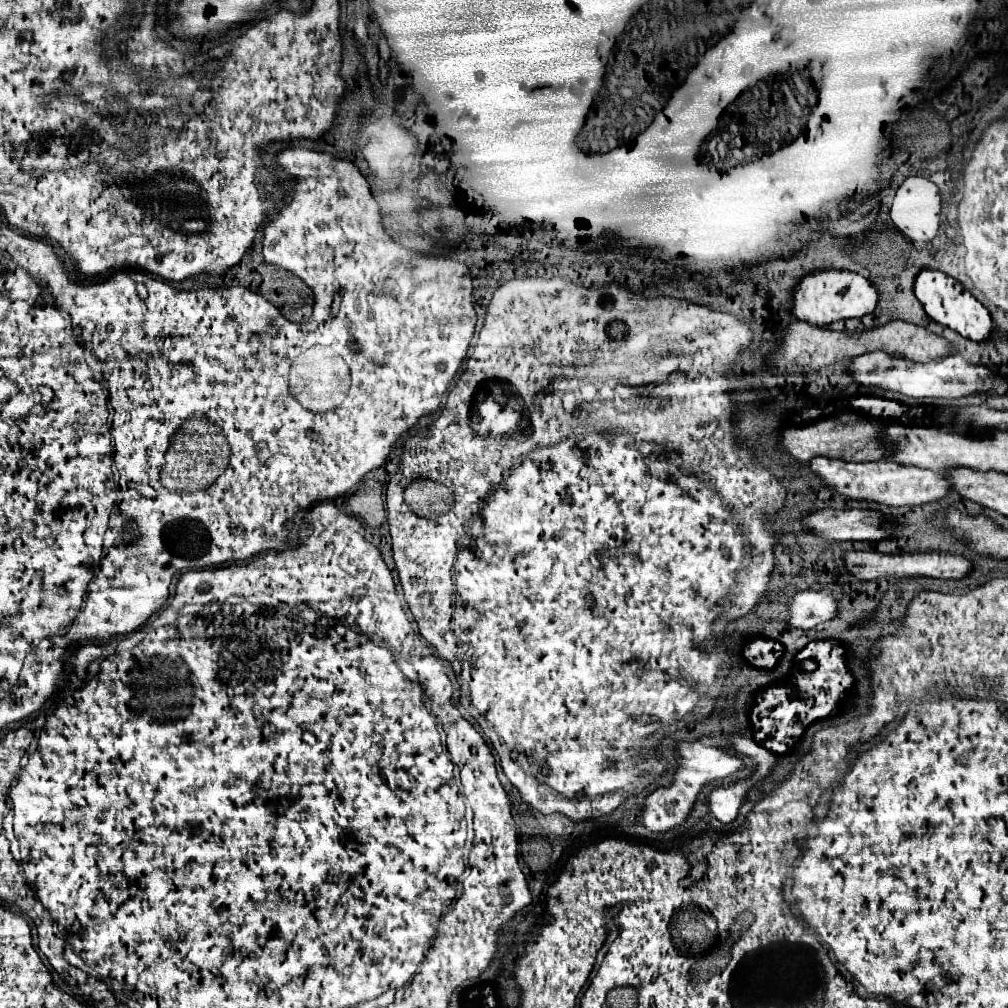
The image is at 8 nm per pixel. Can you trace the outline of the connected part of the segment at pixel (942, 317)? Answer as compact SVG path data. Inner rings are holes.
M929 268L921 270L915 280L915 296L919 298L919 302L923 304L923 308L931 320L955 330L957 334L961 334L973 342L989 342L991 340L995 324L991 320L989 310L951 276L937 272L937 270L929 270Z

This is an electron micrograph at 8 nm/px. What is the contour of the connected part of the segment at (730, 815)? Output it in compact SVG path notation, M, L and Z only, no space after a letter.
M753 778L733 784L729 788L715 788L709 794L709 806L711 806L713 816L723 824L731 824L737 818L739 808L743 800L747 798L751 786L753 786Z

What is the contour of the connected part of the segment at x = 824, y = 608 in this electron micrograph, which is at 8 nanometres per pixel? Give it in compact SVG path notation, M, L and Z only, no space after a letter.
M813 590L797 592L787 606L791 610L789 624L801 630L809 630L817 624L833 620L839 610L839 602L833 596Z

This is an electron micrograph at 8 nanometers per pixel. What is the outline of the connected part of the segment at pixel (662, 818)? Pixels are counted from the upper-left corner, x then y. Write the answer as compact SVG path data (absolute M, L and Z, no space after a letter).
M681 742L677 754L679 754L681 766L673 774L673 786L655 790L647 798L647 804L643 810L643 826L653 830L653 832L669 832L669 830L683 826L687 816L691 814L695 802L699 800L701 790L707 784L713 784L715 780L721 780L727 776L733 776L735 772L739 772L745 766L743 760L739 756L735 756L733 752L727 752L727 750L717 748L717 746L705 746L703 742L693 742L693 744Z

